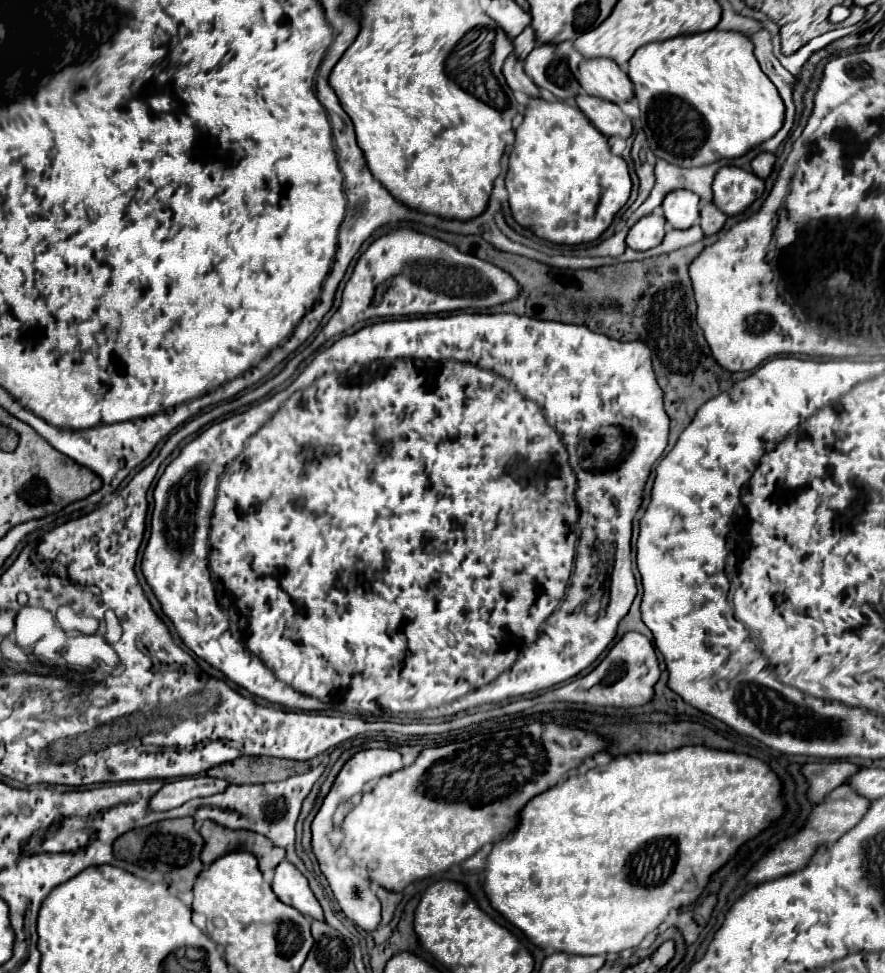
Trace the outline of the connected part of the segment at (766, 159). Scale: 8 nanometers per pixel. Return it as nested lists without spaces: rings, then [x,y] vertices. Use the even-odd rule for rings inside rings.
[[[761,152],[759,156],[753,158],[751,162],[751,170],[759,176],[759,178],[767,178],[771,168],[773,168],[773,162],[775,162],[775,154],[771,152]]]

